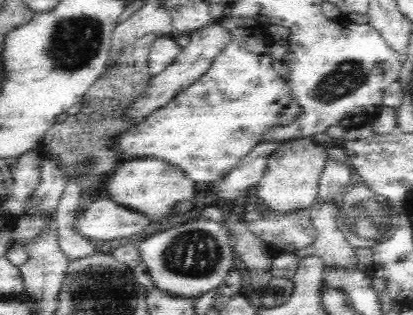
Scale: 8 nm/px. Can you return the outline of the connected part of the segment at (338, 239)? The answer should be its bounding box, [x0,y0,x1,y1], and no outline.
[294,200,360,272]

